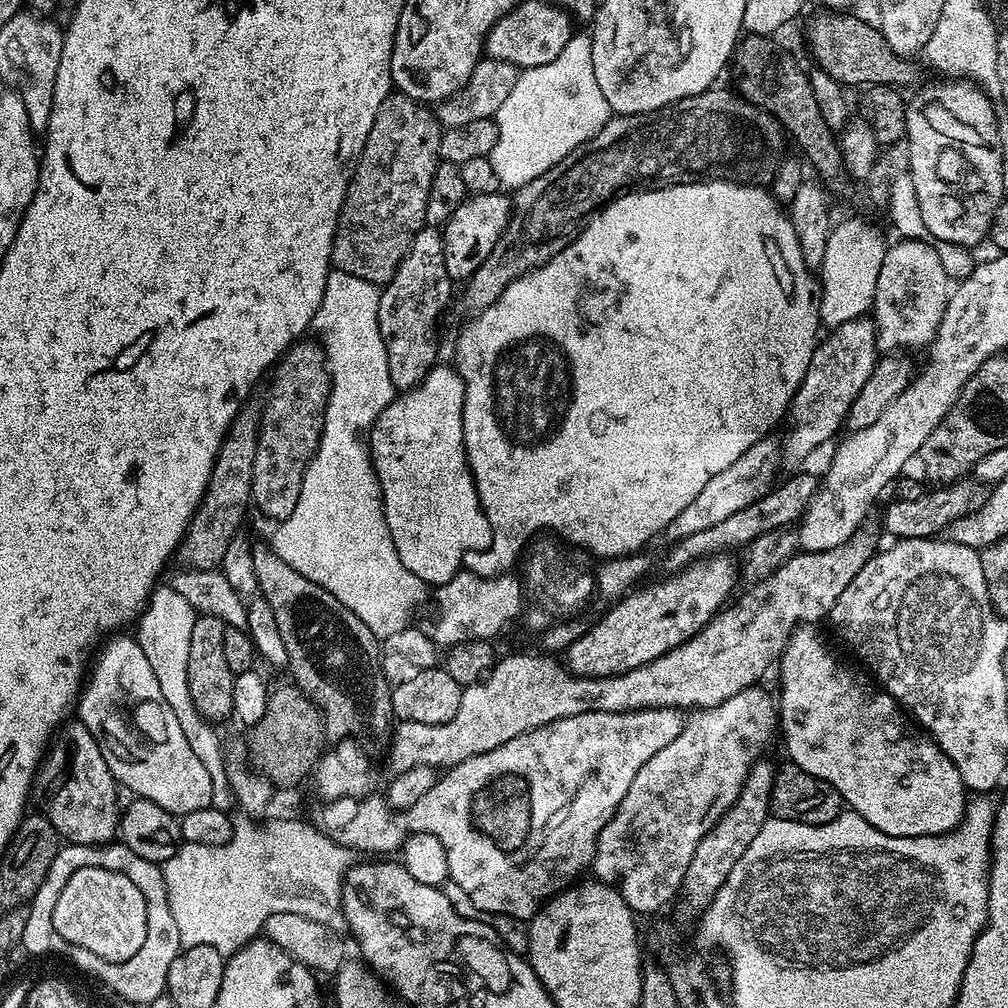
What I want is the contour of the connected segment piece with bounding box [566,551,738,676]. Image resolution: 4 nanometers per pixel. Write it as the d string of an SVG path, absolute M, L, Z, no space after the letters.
M727 551L717 552L715 555L701 557L686 565L680 572L665 575L664 580L657 584L645 583L635 590L629 591L623 598L616 600L607 610L604 617L600 616L595 624L578 642L574 642L566 650L566 666L576 675L587 676L617 676L623 672L634 670L646 662L654 662L662 654L685 644L692 636L697 636L716 617L717 612L727 603L726 596L738 578L738 564L730 558Z

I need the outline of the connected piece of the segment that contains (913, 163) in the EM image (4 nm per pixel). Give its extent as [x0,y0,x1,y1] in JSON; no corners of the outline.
[906,82,1005,249]

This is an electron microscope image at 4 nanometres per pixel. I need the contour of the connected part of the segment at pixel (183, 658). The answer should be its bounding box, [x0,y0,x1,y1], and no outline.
[134,586,234,812]

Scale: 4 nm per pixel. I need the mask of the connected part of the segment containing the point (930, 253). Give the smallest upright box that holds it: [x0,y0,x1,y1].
[870,238,950,354]

